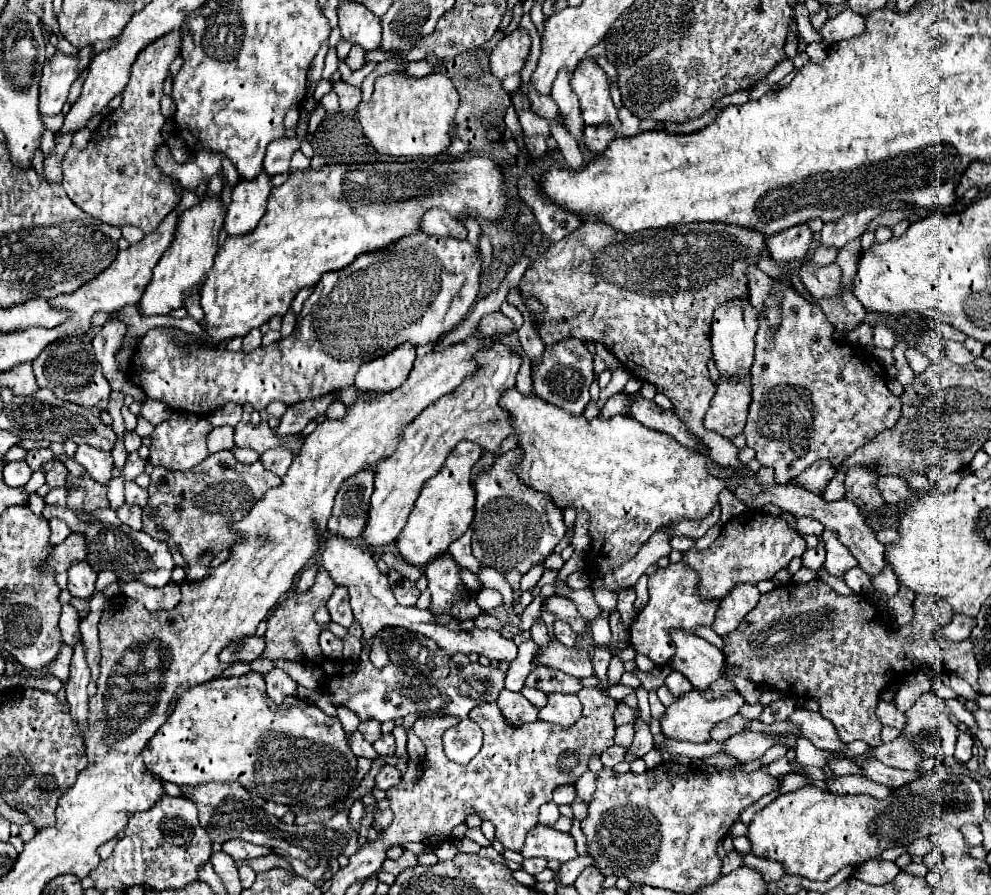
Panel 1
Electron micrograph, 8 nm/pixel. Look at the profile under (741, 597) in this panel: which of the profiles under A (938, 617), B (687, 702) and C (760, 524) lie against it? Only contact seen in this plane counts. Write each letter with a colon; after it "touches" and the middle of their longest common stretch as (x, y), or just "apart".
A: touches (743, 618)
B: apart
C: touches (736, 585)

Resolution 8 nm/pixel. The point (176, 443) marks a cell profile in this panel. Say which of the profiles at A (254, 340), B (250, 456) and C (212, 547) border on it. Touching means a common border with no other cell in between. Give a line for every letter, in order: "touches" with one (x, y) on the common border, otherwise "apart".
A: apart
B: apart
C: touches (181, 470)

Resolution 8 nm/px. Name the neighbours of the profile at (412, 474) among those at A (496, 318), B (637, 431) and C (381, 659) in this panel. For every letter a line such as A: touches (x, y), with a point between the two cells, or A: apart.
A: touches (498, 332)
B: touches (508, 409)
C: apart

